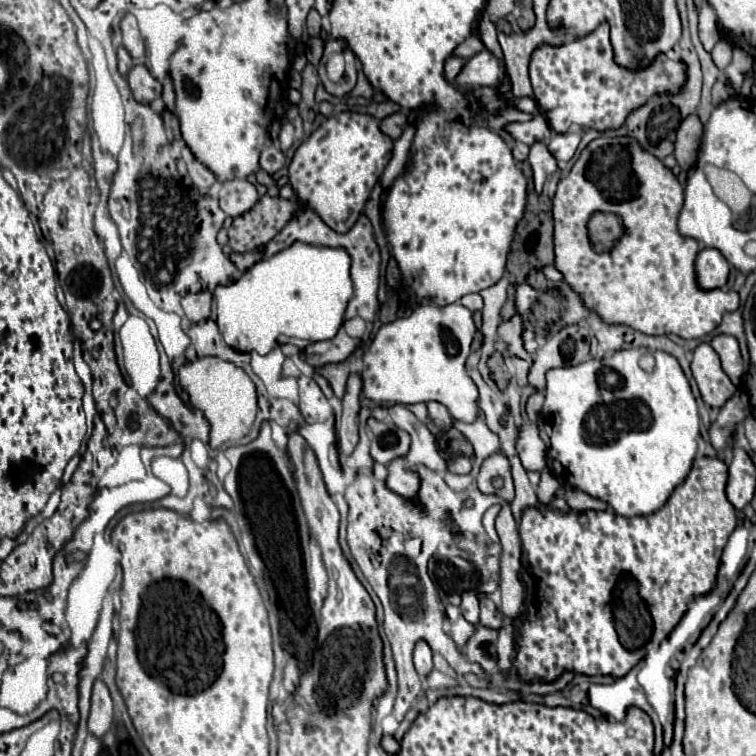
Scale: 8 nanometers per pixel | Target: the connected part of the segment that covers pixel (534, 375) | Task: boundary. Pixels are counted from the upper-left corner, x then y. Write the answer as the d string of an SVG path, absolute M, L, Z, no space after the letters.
M567 325L551 335L541 349L537 349L529 369L529 383L545 389L545 373L553 367L583 363L589 359L589 331L581 325Z

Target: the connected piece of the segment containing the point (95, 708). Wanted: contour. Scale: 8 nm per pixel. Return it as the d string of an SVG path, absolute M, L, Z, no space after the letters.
M103 681L93 683L91 695L91 713L89 713L89 731L97 737L103 737L113 723L113 701L109 689Z

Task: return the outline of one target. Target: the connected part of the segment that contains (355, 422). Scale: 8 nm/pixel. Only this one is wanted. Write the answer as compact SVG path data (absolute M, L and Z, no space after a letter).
M351 373L347 381L347 391L343 397L341 427L337 431L339 449L345 455L351 455L359 441L359 393L361 393L361 377L359 373Z

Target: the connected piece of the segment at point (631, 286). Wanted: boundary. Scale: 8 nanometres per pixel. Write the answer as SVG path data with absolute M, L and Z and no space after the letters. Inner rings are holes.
M597 137L593 139L581 153L579 153L579 159L575 161L575 165L571 167L569 175L563 177L557 185L557 193L553 197L553 223L555 223L555 237L553 237L553 243L555 243L555 269L563 275L563 281L581 297L583 305L591 311L595 311L605 323L619 323L619 325L627 325L627 327L633 327L641 333L647 333L647 335L667 335L667 333L675 333L683 339L701 339L705 335L709 335L721 321L721 315L725 311L735 311L739 307L739 295L735 291L723 291L723 289L701 289L699 283L697 283L697 275L695 275L695 257L699 253L699 241L695 241L693 237L683 237L679 231L677 231L677 217L679 217L679 211L683 207L683 187L681 183L677 181L677 177L671 173L671 169L667 169L655 155L651 155L649 151L645 151L637 139L633 137ZM593 213L615 213L621 217L623 221L623 227L627 231L627 235L623 235L619 239L619 247L613 247L609 253L597 253L593 247L591 247L591 241L589 241L589 233L587 233L587 221Z

